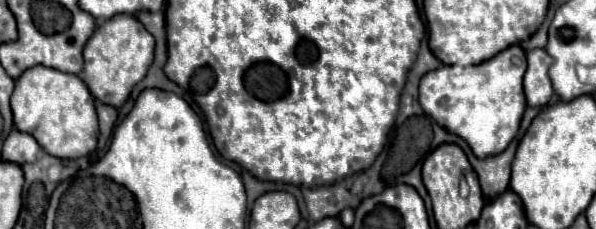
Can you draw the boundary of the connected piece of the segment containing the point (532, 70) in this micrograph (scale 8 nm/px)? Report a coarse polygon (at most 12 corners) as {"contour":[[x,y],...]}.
{"contour":[[541,48],[527,54],[523,76],[527,104],[545,106],[553,96],[551,62]]}

